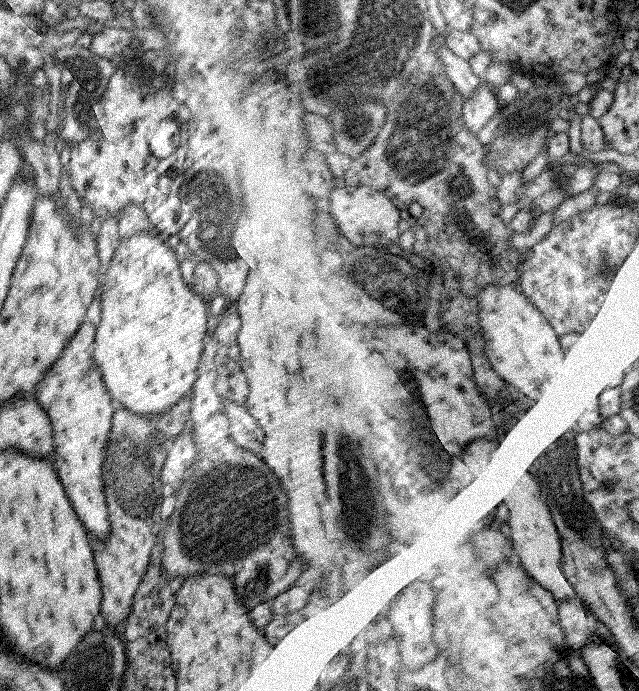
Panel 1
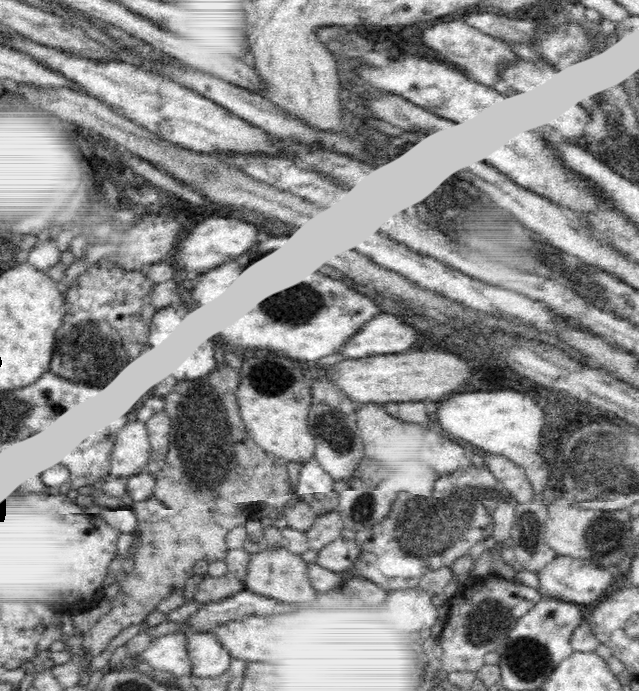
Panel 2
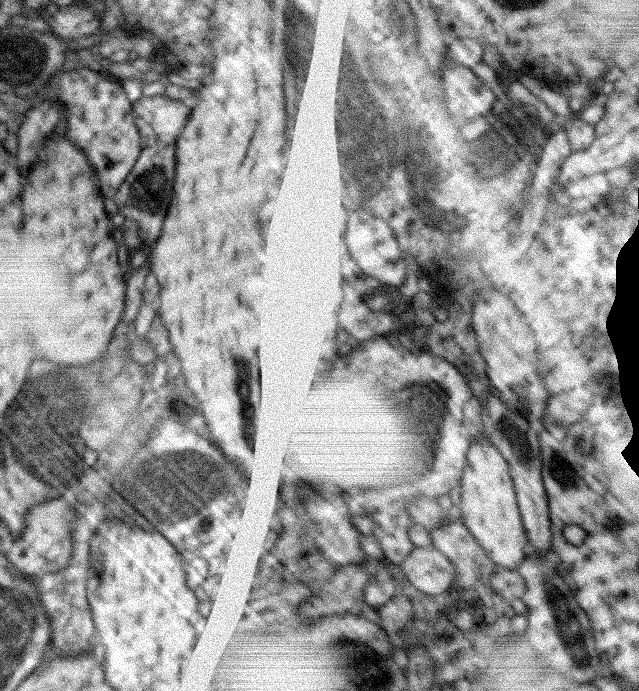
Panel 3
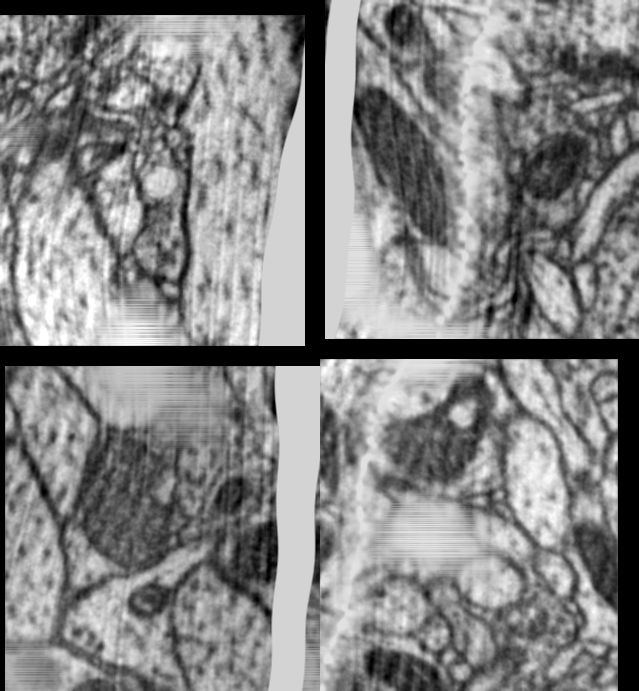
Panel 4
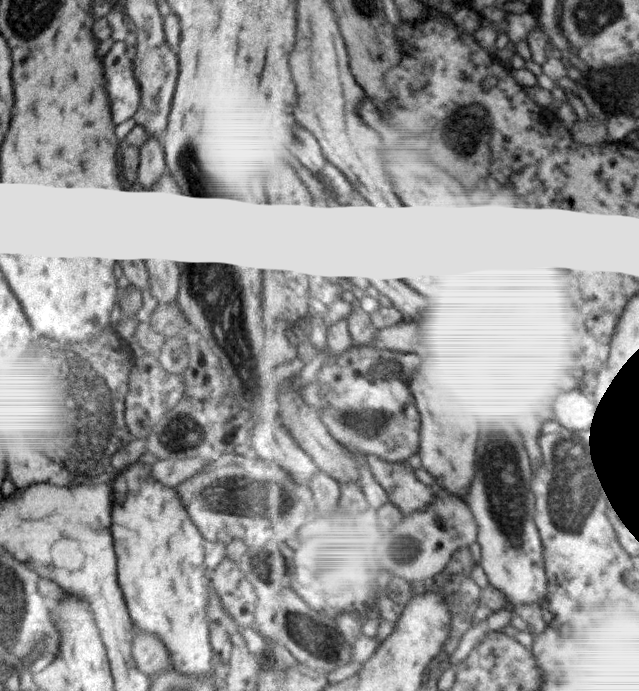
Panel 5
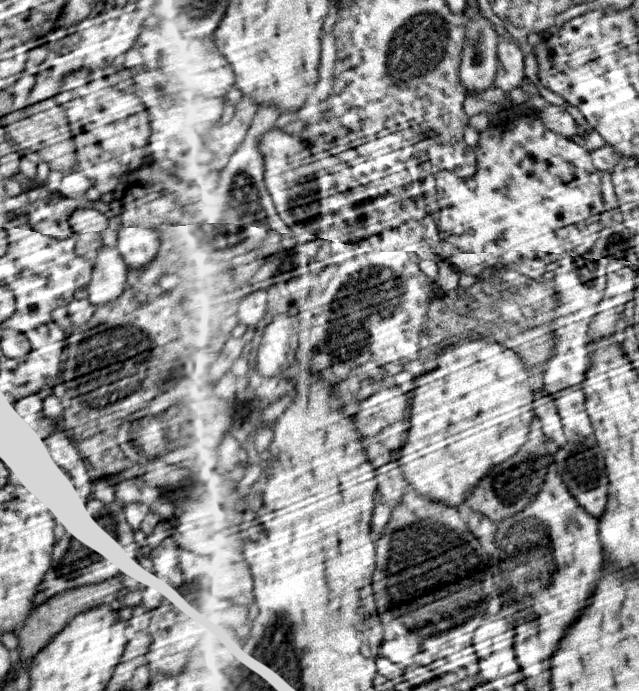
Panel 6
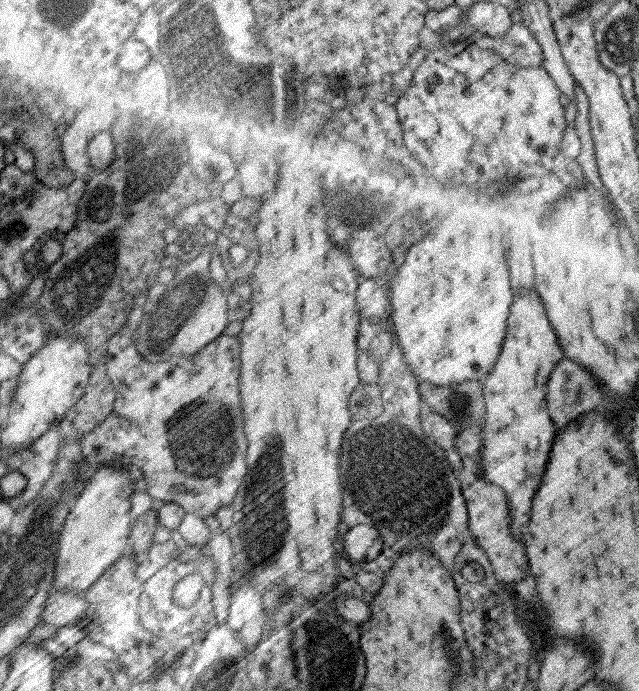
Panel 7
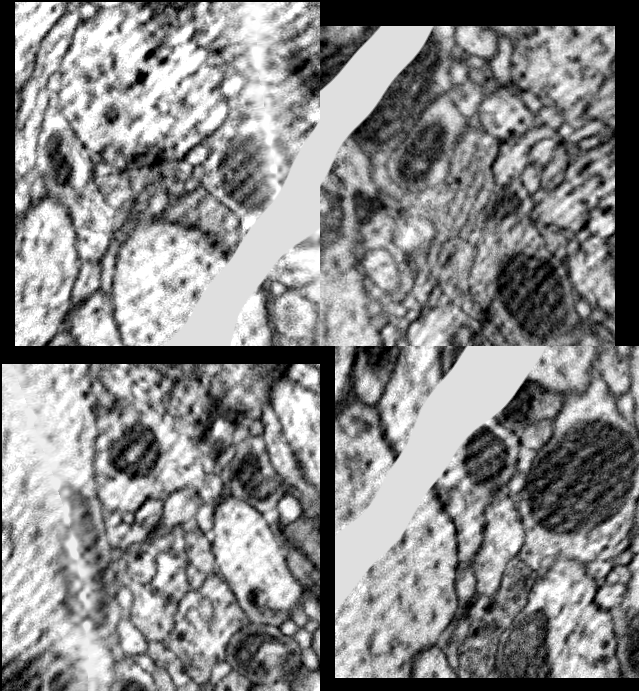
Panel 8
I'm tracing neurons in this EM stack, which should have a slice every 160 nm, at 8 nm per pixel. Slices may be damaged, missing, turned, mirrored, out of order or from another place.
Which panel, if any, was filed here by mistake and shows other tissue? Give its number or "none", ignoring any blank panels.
2

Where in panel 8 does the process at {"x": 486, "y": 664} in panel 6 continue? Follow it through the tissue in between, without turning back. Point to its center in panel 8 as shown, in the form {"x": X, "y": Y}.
{"x": 502, "y": 537}

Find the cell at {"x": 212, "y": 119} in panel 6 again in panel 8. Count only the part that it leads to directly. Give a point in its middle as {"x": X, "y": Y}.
{"x": 476, "y": 40}

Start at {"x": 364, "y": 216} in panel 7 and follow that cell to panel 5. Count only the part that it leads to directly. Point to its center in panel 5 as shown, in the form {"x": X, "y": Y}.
{"x": 155, "y": 67}

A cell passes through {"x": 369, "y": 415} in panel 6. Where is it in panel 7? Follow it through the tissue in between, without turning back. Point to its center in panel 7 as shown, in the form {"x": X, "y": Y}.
{"x": 372, "y": 300}

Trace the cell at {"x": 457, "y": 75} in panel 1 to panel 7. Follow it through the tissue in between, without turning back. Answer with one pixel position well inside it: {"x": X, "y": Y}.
{"x": 96, "y": 116}

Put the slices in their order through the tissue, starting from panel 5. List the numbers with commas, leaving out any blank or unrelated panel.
5, 4, 3, 1, 7, 8, 6

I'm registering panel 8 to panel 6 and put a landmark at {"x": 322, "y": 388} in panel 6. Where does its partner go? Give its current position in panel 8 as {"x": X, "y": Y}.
{"x": 320, "y": 311}

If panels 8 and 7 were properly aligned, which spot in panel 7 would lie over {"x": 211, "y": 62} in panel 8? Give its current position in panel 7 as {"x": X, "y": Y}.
{"x": 411, "y": 100}

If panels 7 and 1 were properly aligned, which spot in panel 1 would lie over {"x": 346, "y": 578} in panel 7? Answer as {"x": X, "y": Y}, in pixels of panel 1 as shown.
{"x": 281, "y": 620}

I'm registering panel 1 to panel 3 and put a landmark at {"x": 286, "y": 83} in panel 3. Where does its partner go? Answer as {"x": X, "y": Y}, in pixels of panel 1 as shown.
{"x": 310, "y": 62}

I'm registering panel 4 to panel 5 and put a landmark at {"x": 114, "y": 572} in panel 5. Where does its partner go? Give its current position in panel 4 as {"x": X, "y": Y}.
{"x": 179, "y": 644}

